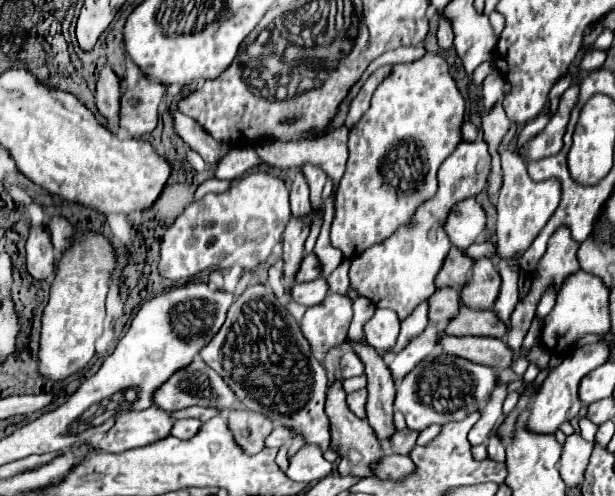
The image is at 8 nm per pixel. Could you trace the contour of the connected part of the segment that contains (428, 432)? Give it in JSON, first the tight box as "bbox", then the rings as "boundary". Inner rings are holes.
{"bbox":[417,426,441,446],"boundary":[[[429,426],[429,428],[425,428],[423,432],[419,432],[417,444],[419,446],[427,446],[431,440],[435,440],[439,436],[439,432],[441,432],[441,426]]]}

